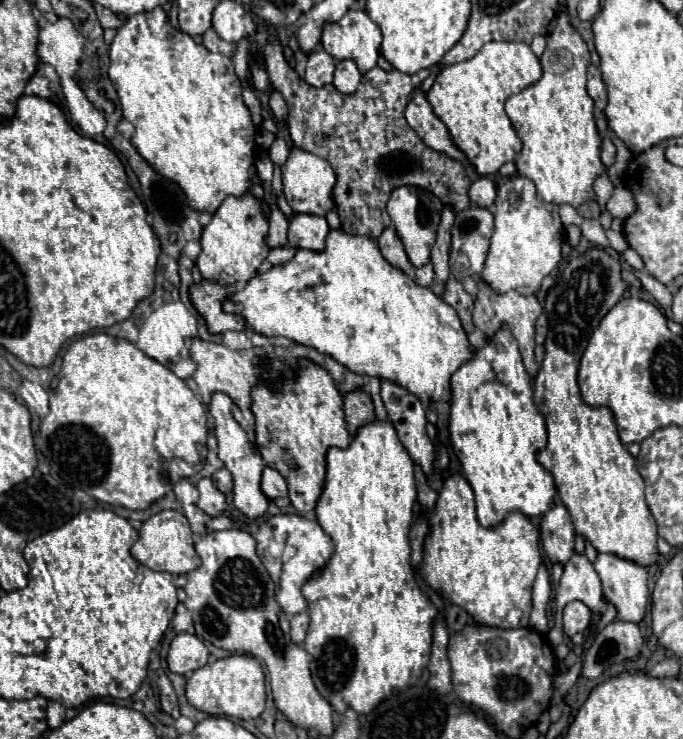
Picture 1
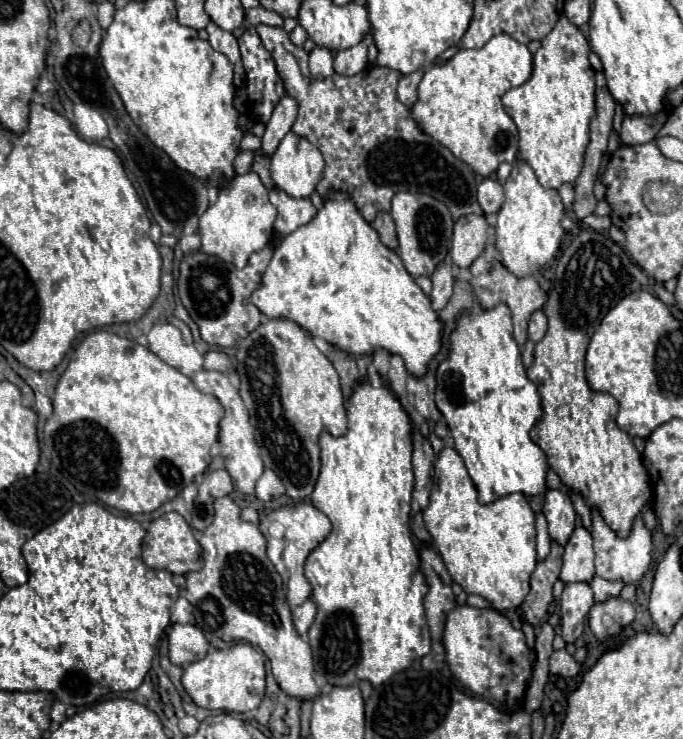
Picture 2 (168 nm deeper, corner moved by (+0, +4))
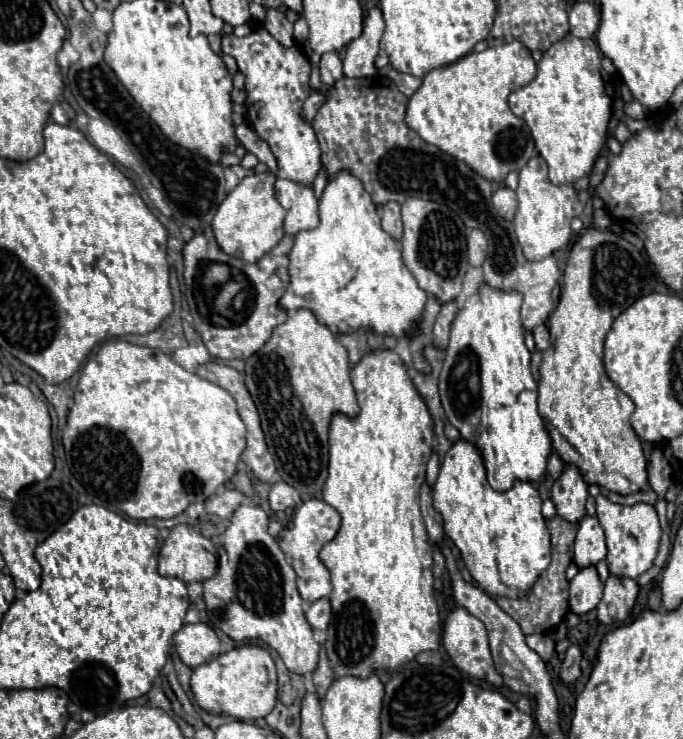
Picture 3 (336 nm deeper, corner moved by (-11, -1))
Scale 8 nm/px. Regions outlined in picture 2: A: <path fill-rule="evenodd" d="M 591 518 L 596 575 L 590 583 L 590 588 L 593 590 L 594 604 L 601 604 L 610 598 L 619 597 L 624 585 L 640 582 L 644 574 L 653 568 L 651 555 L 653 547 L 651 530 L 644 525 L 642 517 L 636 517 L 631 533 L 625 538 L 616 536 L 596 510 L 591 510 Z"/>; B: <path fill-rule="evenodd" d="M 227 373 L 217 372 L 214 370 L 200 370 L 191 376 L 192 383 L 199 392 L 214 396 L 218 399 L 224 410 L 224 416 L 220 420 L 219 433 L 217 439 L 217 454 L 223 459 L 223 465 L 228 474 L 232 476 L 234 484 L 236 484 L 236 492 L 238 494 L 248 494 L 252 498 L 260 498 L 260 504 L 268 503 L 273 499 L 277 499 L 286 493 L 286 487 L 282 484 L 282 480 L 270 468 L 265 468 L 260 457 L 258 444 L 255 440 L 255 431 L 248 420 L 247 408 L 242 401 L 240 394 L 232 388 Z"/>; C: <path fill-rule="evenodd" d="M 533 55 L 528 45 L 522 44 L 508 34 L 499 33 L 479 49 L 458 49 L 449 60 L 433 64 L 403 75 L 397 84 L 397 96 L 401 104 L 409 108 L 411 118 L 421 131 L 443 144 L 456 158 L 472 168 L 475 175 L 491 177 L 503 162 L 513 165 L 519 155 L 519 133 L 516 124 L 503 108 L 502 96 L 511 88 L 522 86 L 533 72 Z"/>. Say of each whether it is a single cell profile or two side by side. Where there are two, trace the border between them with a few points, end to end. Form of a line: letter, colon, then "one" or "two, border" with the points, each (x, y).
A: two, border (596, 575), (605, 579), (618, 580), (623, 585)
B: two, border (265, 468), (254, 484), (254, 497)
C: two, border (426, 68), (417, 85), (416, 101), (411, 108)

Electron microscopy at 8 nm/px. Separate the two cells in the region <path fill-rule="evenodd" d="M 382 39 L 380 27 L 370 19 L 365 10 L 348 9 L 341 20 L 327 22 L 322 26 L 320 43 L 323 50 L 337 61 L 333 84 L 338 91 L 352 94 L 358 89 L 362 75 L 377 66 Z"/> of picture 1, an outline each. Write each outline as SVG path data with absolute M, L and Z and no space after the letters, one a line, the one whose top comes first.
M348 9L337 22L327 22L321 28L320 43L323 50L333 56L336 61L353 59L356 61L359 72L363 75L377 66L382 42L380 27L370 19L365 10Z
M347 59L337 61L333 76L333 84L343 94L352 94L358 89L362 74L359 72L356 61Z

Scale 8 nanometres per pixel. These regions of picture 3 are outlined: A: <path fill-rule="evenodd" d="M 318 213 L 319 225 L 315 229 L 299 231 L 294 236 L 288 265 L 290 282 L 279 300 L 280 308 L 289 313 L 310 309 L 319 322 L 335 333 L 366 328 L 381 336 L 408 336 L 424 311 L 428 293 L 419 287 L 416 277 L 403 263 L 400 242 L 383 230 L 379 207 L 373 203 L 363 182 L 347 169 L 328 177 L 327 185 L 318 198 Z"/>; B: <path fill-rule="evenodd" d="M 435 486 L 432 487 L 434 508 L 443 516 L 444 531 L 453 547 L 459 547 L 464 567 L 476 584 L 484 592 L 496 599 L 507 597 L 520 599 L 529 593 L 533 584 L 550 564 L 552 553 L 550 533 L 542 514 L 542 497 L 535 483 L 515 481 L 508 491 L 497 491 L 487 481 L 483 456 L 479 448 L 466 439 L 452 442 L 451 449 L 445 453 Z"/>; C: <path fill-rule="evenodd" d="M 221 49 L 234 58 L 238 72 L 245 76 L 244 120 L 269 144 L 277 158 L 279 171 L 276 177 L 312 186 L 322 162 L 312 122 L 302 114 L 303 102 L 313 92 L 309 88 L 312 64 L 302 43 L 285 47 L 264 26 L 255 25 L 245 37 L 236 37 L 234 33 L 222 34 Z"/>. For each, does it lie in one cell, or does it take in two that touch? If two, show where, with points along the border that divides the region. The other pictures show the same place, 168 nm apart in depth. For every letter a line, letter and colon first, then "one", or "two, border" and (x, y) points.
A: one
B: one
C: one

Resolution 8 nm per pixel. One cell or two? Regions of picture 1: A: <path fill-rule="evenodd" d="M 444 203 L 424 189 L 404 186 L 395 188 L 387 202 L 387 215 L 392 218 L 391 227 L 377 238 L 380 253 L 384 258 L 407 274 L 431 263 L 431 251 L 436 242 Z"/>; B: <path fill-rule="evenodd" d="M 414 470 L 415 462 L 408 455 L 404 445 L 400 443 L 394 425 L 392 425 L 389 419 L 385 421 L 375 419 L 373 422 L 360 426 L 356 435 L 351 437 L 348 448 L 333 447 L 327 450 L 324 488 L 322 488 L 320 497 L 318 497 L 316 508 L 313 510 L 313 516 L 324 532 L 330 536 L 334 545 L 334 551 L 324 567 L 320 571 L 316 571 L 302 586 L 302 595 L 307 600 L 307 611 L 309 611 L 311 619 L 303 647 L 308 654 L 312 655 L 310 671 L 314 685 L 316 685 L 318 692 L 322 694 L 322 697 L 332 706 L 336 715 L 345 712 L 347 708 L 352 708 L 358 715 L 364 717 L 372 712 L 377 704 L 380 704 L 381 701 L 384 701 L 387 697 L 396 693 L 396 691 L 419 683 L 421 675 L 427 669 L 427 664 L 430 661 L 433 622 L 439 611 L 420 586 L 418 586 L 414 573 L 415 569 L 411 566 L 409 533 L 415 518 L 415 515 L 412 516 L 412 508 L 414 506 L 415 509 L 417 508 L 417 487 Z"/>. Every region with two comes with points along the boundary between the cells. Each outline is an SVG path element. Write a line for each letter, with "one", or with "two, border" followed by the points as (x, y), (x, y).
A: two, border (392, 226), (403, 248), (413, 269)
B: one

